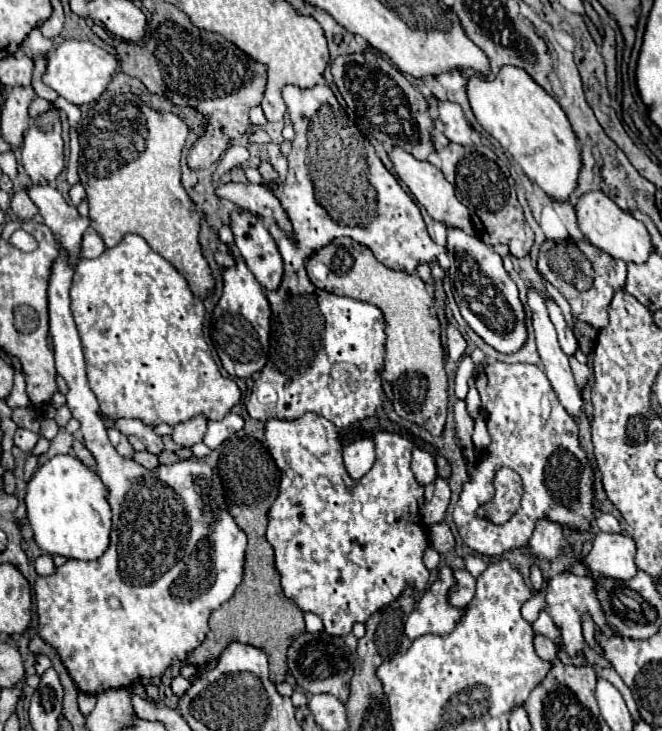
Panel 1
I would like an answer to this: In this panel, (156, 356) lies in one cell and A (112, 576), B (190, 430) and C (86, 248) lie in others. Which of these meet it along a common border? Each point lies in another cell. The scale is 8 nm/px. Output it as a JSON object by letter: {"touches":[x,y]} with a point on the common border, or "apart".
{"A":{"touches":[80,341]},"B":{"touches":[191,418]},"C":{"touches":[93,257]}}

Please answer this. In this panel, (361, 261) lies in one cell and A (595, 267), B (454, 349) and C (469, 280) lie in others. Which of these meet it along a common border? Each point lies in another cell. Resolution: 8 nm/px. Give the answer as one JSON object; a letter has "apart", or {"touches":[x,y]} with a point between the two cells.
{"A":"apart","B":{"touches":[444,349]},"C":"apart"}

